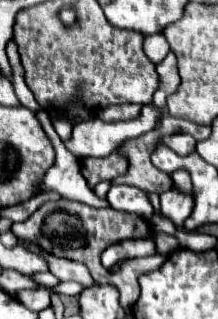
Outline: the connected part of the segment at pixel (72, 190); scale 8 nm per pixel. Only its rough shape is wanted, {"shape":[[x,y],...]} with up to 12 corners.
{"shape":[[41,108],[37,118],[51,138],[55,164],[41,190],[95,208],[109,206],[81,180],[79,160],[63,146]]}

